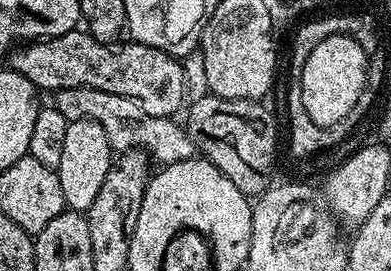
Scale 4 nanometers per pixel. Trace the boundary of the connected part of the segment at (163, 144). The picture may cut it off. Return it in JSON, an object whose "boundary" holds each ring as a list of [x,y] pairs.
{"boundary":[[[80,86],[79,88],[63,88],[56,91],[55,105],[68,122],[78,122],[80,118],[88,118],[90,122],[98,122],[102,125],[103,132],[107,132],[107,140],[117,152],[144,152],[154,163],[168,164],[182,162],[194,157],[195,147],[189,138],[189,132],[180,121],[173,118],[160,118],[159,116],[147,116],[143,108],[135,100],[127,96],[115,96],[115,92],[103,92],[99,88]]]}

